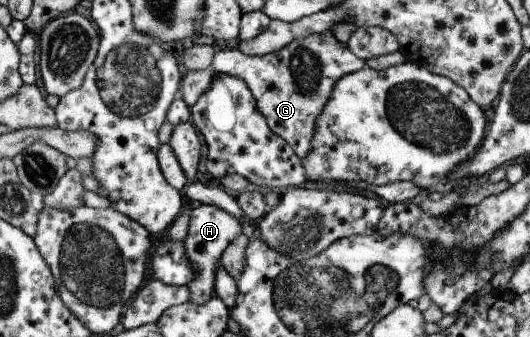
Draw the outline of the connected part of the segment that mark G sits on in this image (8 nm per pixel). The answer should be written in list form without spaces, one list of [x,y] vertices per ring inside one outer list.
[[[326,31],[322,35],[306,35],[302,39],[294,39],[279,51],[262,56],[246,56],[236,48],[226,50],[217,46],[210,69],[242,79],[255,101],[257,111],[263,116],[270,131],[278,135],[278,138],[281,138],[298,158],[304,159],[310,153],[314,123],[318,119],[318,113],[324,109],[324,103],[330,97],[334,83],[340,77],[358,71],[363,66],[364,60],[352,55],[345,44],[340,44],[333,37],[331,31]]]

